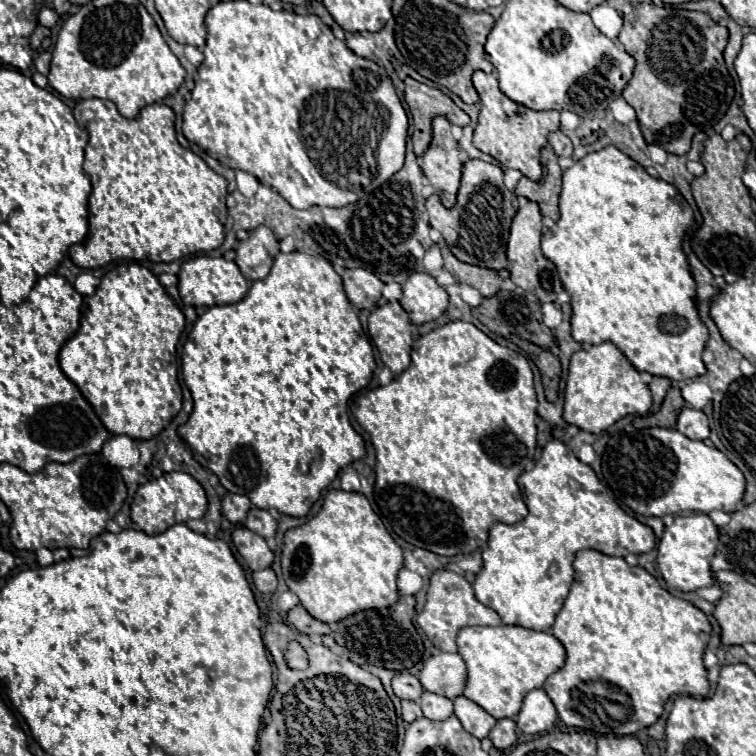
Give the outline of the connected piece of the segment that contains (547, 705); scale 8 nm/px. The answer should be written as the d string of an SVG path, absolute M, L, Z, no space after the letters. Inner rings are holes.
M534 689L530 693L526 693L520 713L518 713L518 729L524 733L544 733L550 727L554 727L556 723L556 707L552 703L552 699L548 699L548 695L544 693L544 689Z

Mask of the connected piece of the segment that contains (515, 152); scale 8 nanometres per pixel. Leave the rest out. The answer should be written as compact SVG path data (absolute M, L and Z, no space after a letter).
M476 71L472 75L472 83L480 95L480 115L478 125L474 129L474 145L482 151L492 155L498 163L510 169L522 171L532 181L538 181L542 177L540 167L540 149L548 143L548 133L560 129L560 113L550 111L534 111L530 107L524 107L512 99L508 99L496 81L494 73Z

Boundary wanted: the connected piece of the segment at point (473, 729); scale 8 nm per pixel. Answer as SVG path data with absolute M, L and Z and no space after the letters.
M458 695L452 701L454 701L454 715L460 719L462 727L478 739L488 737L490 729L496 725L496 719L488 715L480 705L466 699L464 695Z

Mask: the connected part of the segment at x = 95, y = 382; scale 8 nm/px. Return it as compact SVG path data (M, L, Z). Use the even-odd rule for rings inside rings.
M122 263L102 277L94 295L84 297L80 327L62 345L58 363L112 435L128 435L134 441L152 439L182 409L182 391L176 365L176 343L182 329L184 313L172 303L158 277L144 265Z

